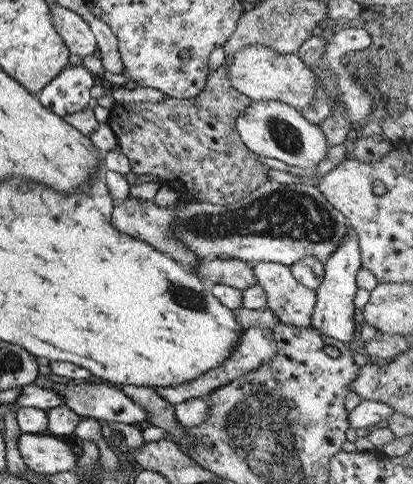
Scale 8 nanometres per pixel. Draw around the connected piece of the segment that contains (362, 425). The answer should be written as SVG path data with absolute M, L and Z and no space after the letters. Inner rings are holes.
M362 399L359 405L348 412L348 426L358 431L368 431L389 418L393 411L394 408L387 403Z

